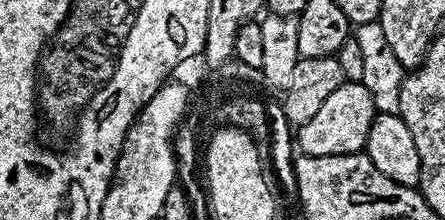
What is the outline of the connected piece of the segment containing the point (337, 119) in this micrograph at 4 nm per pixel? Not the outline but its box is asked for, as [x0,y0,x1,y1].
[296,82,378,157]

